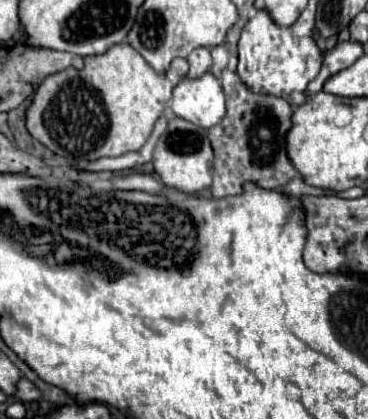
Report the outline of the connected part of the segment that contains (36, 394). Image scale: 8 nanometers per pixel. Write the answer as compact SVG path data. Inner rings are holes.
M22 378L16 388L18 388L16 390L16 398L20 402L34 402L34 400L40 400L42 398L42 392L30 380L26 380L26 378Z

